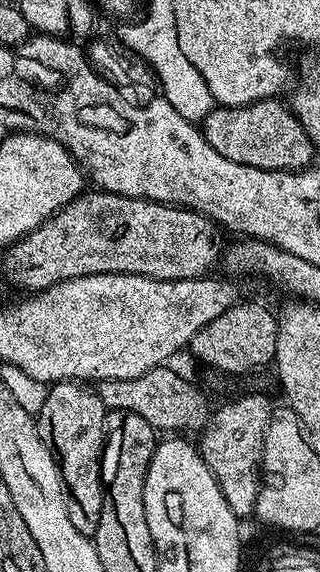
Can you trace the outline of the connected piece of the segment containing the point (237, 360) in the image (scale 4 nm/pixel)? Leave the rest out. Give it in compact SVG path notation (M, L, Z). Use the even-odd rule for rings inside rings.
M239 301L238 305L228 308L212 324L204 324L200 332L189 344L190 354L204 367L211 366L214 370L219 370L222 374L250 374L253 370L258 370L261 366L270 366L276 356L276 342L278 340L278 318L266 306L257 306L254 302Z

